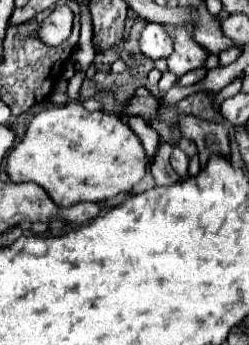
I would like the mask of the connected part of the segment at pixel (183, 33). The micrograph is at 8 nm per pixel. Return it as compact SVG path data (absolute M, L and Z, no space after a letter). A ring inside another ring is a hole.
M177 26L177 28L167 28L167 34L173 38L173 52L167 60L169 64L169 72L173 72L175 76L183 76L189 70L201 68L207 52L197 48L197 44L193 44L193 36L189 36L189 26Z

